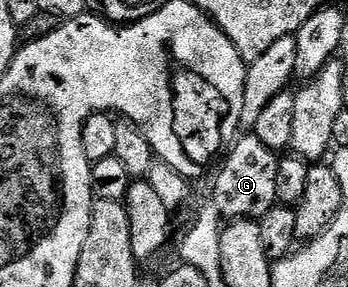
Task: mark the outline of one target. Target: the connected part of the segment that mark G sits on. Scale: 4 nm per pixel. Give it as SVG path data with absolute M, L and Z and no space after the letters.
M253 134L243 137L230 145L226 153L227 161L223 169L215 176L215 208L224 216L224 221L254 220L264 216L270 208L277 204L277 170L280 157L261 138Z

